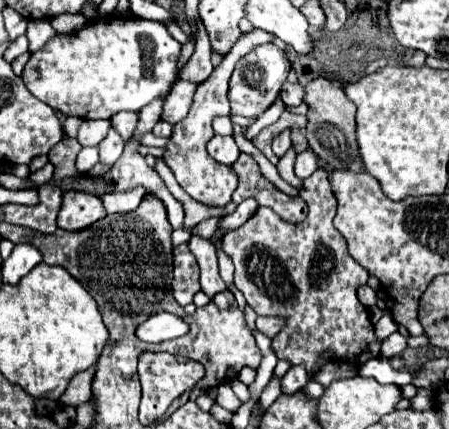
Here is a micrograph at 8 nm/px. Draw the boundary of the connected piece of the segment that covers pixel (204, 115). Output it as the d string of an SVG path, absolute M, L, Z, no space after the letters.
M251 31L251 33L245 33L235 45L233 49L223 57L223 63L219 67L215 67L215 71L211 73L211 77L201 83L197 87L197 93L195 93L195 101L193 101L193 107L189 111L189 115L185 119L181 119L175 127L173 127L173 133L169 137L169 143L165 145L165 155L163 155L163 161L167 163L167 167L173 171L177 183L199 203L205 203L205 205L213 205L213 207L225 207L229 201L231 201L231 195L237 187L237 175L235 171L229 167L229 165L221 165L221 163L215 163L215 159L209 157L205 145L209 143L209 139L215 135L213 133L213 127L211 127L211 119L215 115L229 115L229 99L227 99L227 91L229 91L229 77L233 73L233 67L235 63L245 55L249 53L253 47L257 45L263 45L263 43L269 43L271 41L271 35L265 33L265 31Z

